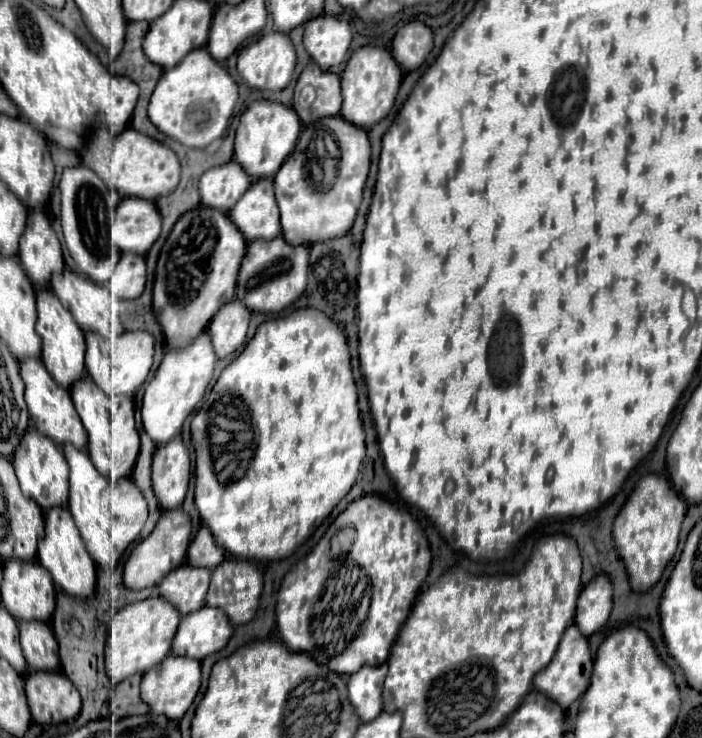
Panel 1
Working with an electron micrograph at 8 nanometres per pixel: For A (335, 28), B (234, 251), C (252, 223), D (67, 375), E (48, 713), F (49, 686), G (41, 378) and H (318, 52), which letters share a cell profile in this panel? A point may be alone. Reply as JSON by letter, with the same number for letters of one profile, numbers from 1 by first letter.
{"A":1,"B":2,"C":3,"D":4,"E":5,"F":5,"G":6,"H":1}

